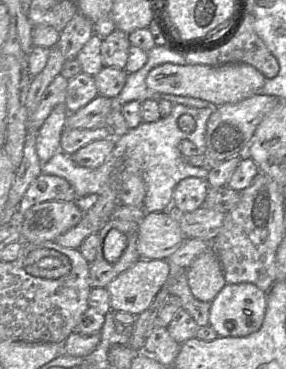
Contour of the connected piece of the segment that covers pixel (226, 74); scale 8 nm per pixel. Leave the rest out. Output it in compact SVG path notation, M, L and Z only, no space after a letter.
M165 63L148 73L146 85L158 93L198 98L214 106L220 106L226 103L237 103L261 93L265 80L266 77L260 71L246 63L228 63L219 66Z

